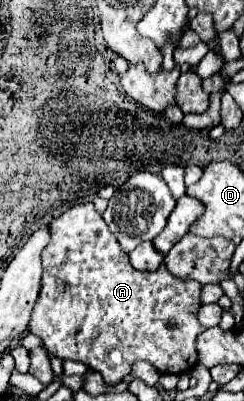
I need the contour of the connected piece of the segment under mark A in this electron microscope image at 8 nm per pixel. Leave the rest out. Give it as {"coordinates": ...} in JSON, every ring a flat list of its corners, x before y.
{"coordinates":[[81,203,81,205,75,205,71,209,67,209,61,217,53,219,51,221,51,241,49,245,43,249,43,287,41,287,41,293,39,293,39,299,35,303,35,309,33,309,33,319,29,323,29,331,37,337,43,339,43,345,45,349,59,357,59,359,73,359,73,361,81,361,85,363,89,369,93,371,99,371,105,379,105,383,119,383,125,375,129,375,129,369,133,365,133,361,139,361,139,359,145,359,149,361,159,373,185,373,187,369,191,369,195,363,197,363,197,351,195,351,195,339,199,333,203,333,205,329,199,325,197,321,197,311,201,307,199,303,199,291,201,291,201,283,193,283,193,279,177,279,175,275,171,275,167,271,165,265,161,265,157,271,149,273,149,271,137,271,133,269,133,265,129,263,129,257,121,251,117,239,111,235,107,223,103,221,103,217,95,211,93,203]]}

